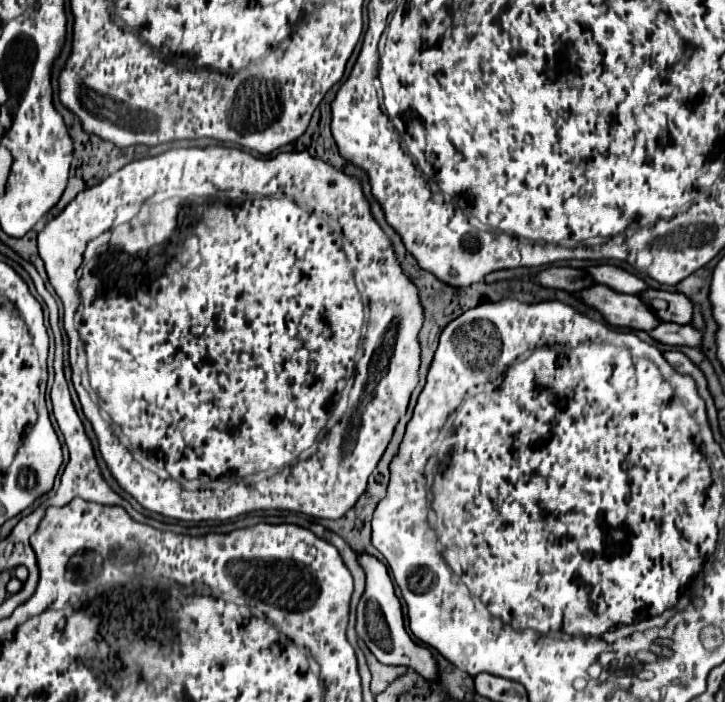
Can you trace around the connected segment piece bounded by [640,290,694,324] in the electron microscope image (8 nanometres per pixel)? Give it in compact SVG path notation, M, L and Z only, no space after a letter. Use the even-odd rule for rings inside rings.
M650 290L644 292L640 298L646 298L648 302L654 298L662 298L666 300L670 306L668 310L658 310L658 318L662 318L664 322L676 322L676 324L690 324L692 322L692 314L694 314L694 306L690 302L690 298L686 298L680 292L664 292L664 290Z

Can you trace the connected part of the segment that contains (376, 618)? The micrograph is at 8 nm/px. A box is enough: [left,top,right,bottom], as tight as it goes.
[356,554,436,680]

